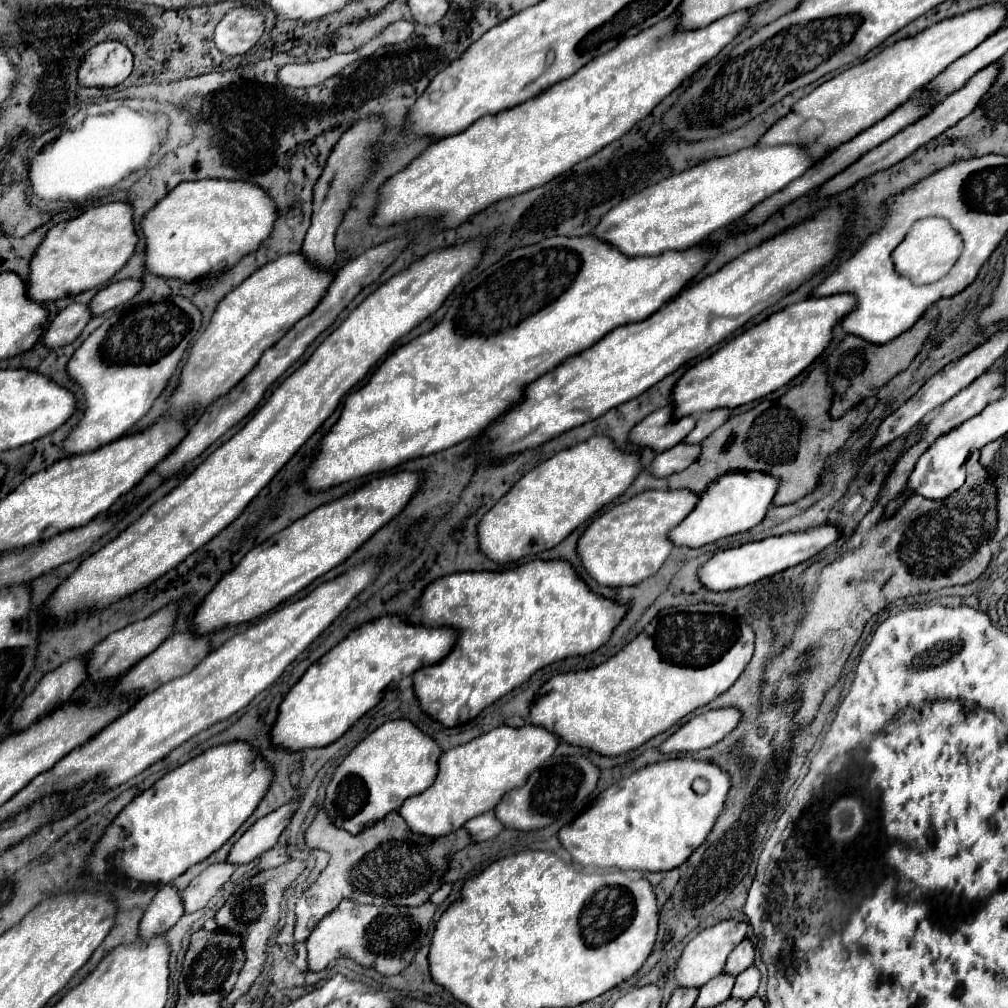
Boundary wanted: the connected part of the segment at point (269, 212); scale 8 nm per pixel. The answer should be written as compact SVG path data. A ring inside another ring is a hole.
M181 182L141 220L145 238L143 268L161 278L177 278L181 282L219 276L245 254L257 250L259 242L269 236L275 218L277 210L269 196L249 182Z

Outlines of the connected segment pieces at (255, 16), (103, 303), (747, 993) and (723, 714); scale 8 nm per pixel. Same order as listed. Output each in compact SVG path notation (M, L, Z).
M253 6L229 10L215 28L215 44L223 54L245 54L263 34L265 16Z
M137 278L113 282L113 284L109 284L107 288L99 290L93 296L93 300L89 302L89 312L93 316L99 316L99 314L103 314L103 312L107 312L107 310L131 300L137 294L139 288L141 288L141 282Z
M749 966L747 970L743 970L737 980L735 980L735 988L733 988L733 998L741 998L741 1000L749 1000L751 996L757 994L759 988L759 980L761 980L761 972L757 970L757 966Z
M721 708L721 710L709 710L703 714L693 716L689 722L685 722L677 732L673 732L661 746L661 754L687 754L687 752L699 752L703 748L709 748L723 740L725 734L729 734L741 714L735 708Z

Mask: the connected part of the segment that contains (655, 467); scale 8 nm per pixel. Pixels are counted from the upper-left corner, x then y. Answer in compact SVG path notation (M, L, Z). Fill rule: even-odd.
M677 444L661 454L655 456L655 460L651 462L651 466L647 468L653 476L657 478L667 478L675 472L685 470L691 462L695 462L695 458L699 456L699 446L683 446Z

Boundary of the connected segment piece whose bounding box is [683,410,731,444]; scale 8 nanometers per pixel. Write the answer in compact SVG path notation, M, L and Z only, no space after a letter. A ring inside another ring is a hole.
M713 410L713 412L703 412L697 418L695 428L685 436L683 444L699 444L703 438L707 438L713 430L717 430L721 424L729 420L731 410Z

